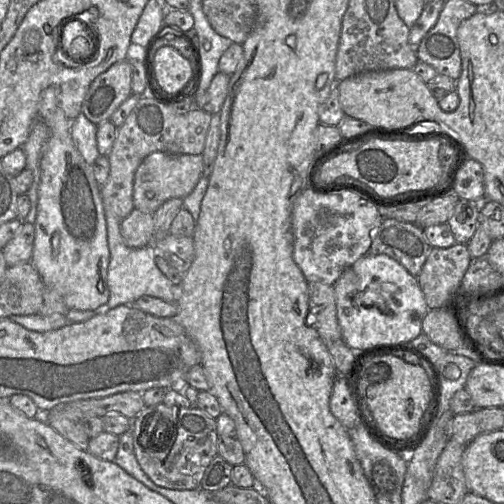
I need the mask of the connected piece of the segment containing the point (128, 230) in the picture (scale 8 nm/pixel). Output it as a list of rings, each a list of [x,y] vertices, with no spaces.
[[[134,208],[121,220],[120,234],[123,242],[130,248],[142,248],[154,242],[153,214],[144,213]]]

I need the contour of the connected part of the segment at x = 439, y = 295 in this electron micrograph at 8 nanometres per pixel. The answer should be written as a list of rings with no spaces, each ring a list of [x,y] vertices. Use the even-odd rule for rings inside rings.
[[[456,242],[447,248],[431,248],[417,275],[429,309],[459,308],[463,293],[461,282],[470,262],[467,244]]]

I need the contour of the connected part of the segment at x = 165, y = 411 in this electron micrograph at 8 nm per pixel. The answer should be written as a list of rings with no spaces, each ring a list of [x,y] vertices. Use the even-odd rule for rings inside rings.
[[[164,403],[144,407],[132,420],[132,435],[134,452],[141,469],[160,487],[176,490],[191,490],[201,488],[201,481],[205,470],[218,454],[218,438],[216,420],[196,406],[184,408],[168,406]],[[158,416],[176,425],[176,435],[172,444],[164,450],[150,450],[149,433],[146,427],[149,419]]]

